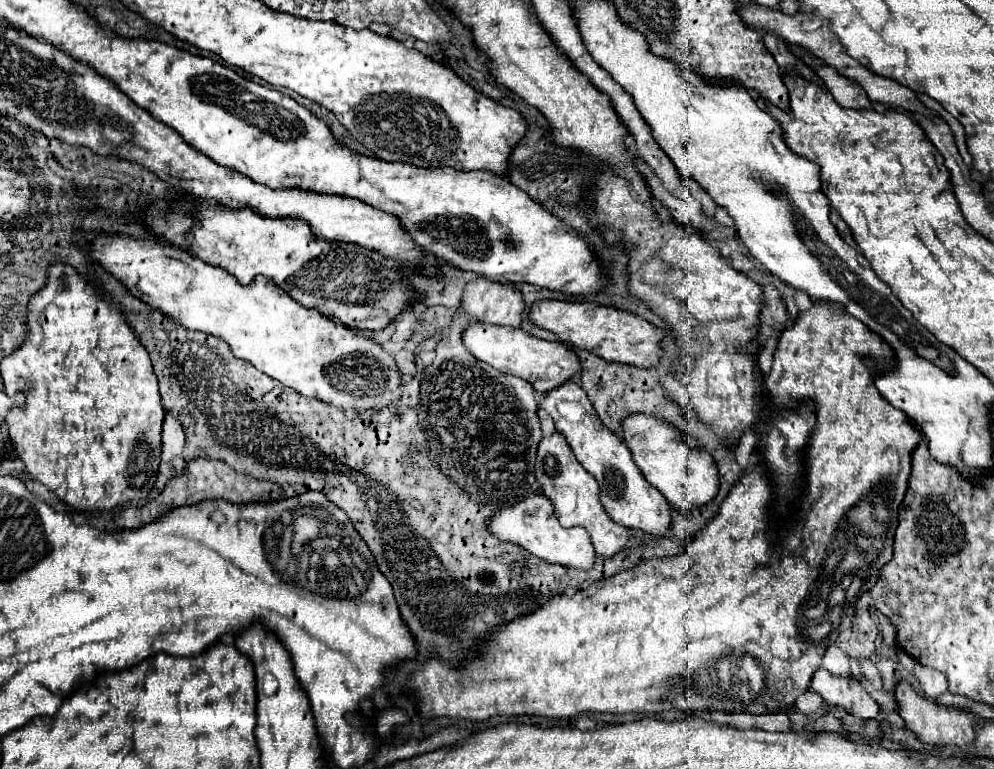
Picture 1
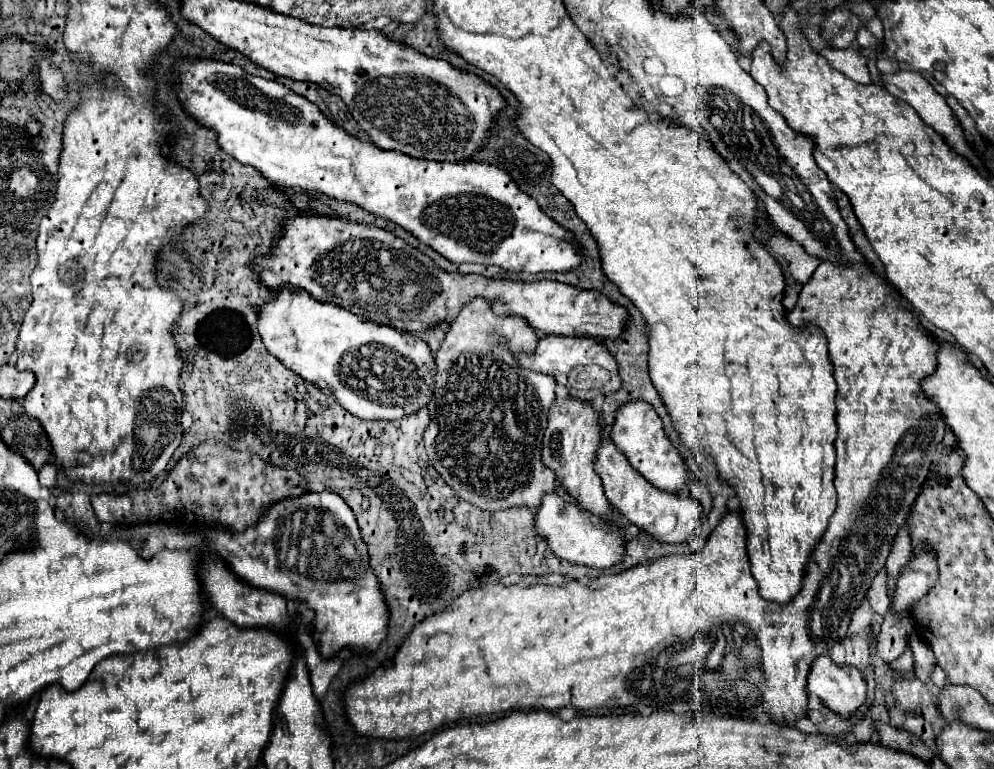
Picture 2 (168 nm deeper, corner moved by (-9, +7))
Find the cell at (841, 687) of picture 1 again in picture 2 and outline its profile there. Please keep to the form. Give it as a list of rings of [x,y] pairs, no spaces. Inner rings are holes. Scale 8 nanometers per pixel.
[[[824,655],[816,659],[816,667],[812,667],[808,693],[818,695],[826,707],[848,717],[866,701],[866,681],[856,667],[836,665]]]

